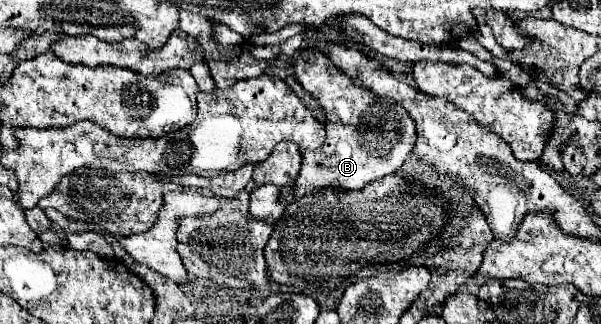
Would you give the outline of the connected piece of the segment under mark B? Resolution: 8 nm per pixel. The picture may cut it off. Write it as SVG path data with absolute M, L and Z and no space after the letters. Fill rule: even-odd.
M301 50L295 58L295 76L301 86L311 92L325 110L327 118L327 138L319 152L305 150L301 154L303 164L299 178L293 186L283 186L279 198L285 204L293 204L299 196L317 194L325 188L339 192L361 190L365 184L397 172L411 154L415 142L415 124L407 112L389 98L375 98L375 94L355 86L351 78L335 70L327 56L319 50Z

